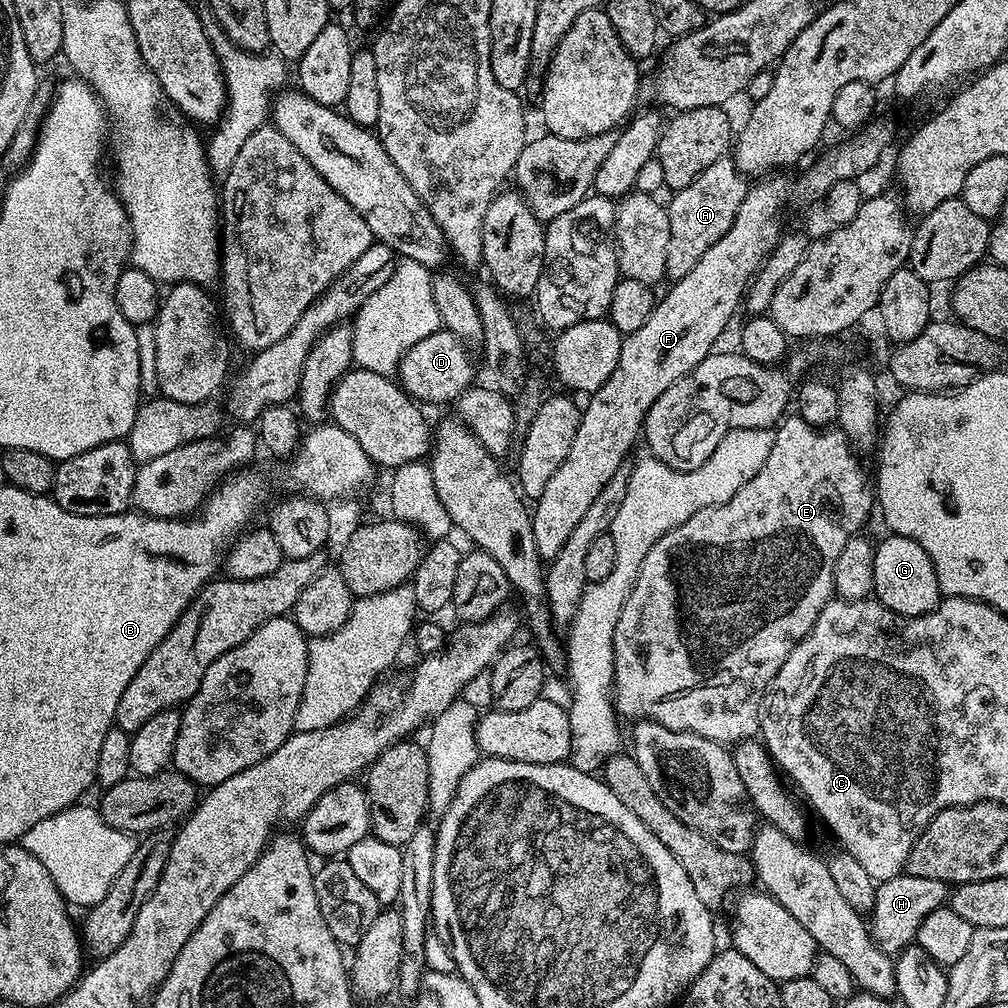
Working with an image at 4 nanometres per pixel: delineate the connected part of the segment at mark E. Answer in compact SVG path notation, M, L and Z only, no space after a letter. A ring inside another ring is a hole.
M788 414L779 421L775 433L774 447L766 457L762 470L758 470L758 474L754 474L754 478L750 478L750 482L746 482L746 486L734 494L734 498L718 506L706 506L698 510L686 518L682 526L670 530L658 538L654 546L650 546L650 554L646 554L638 570L638 578L618 614L618 626L614 626L612 702L625 721L653 720L670 730L692 732L695 736L710 738L715 744L725 746L736 746L741 741L753 739L760 731L760 707L769 682L774 674L778 674L778 670L782 670L782 662L790 658L790 650L794 650L794 646L798 646L798 642L810 634L814 622L818 622L818 614L822 614L829 600L833 599L832 579L838 553L852 536L863 529L860 527L868 520L868 511L874 508L874 488L869 473L868 476L864 473L860 465L861 457L839 427L815 428L799 414Z

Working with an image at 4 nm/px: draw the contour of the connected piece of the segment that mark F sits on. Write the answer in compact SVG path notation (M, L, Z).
M780 174L757 179L749 187L746 198L742 198L742 206L738 206L734 226L730 226L730 230L726 230L726 234L722 234L722 238L714 242L714 246L710 246L710 250L706 250L702 258L698 258L698 263L694 265L694 270L690 270L690 274L675 281L671 285L672 289L655 301L655 308L646 318L646 322L638 330L623 337L618 366L614 366L614 372L610 374L610 378L606 378L606 382L602 382L599 390L587 397L588 405L583 405L578 434L574 434L570 454L566 454L562 466L558 466L558 471L550 477L550 482L546 482L546 490L542 490L531 509L534 542L538 542L541 561L550 562L556 557L558 550L562 550L565 545L566 538L570 538L574 526L578 526L578 522L586 515L586 510L590 510L594 498L602 494L602 486L606 486L606 482L610 482L610 478L614 478L614 474L626 462L627 456L624 455L635 446L636 440L638 444L650 406L654 406L654 402L658 402L658 398L662 398L662 394L666 394L666 390L670 390L670 386L674 386L678 378L690 374L694 366L698 366L698 362L712 355L717 347L716 339L731 322L736 308L738 312L741 307L749 280L755 276L780 241L780 211L783 210L788 196L790 200L790 184Z

